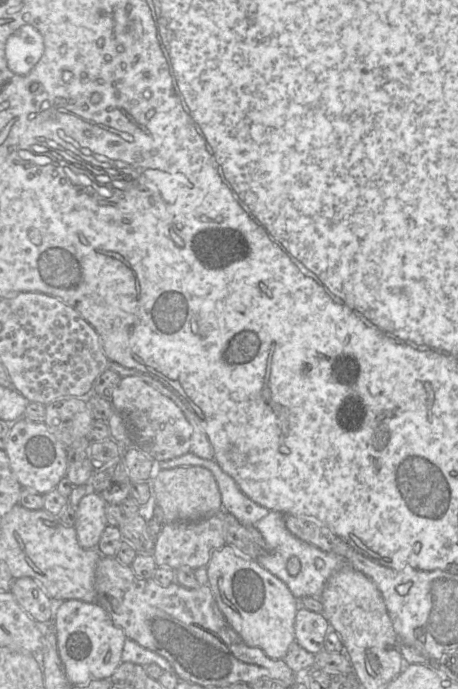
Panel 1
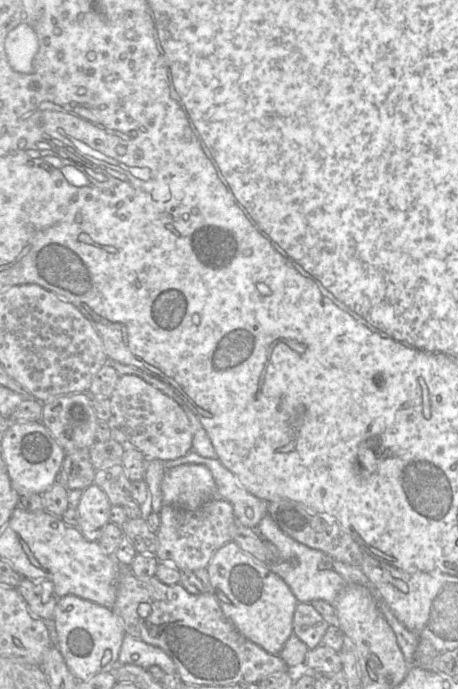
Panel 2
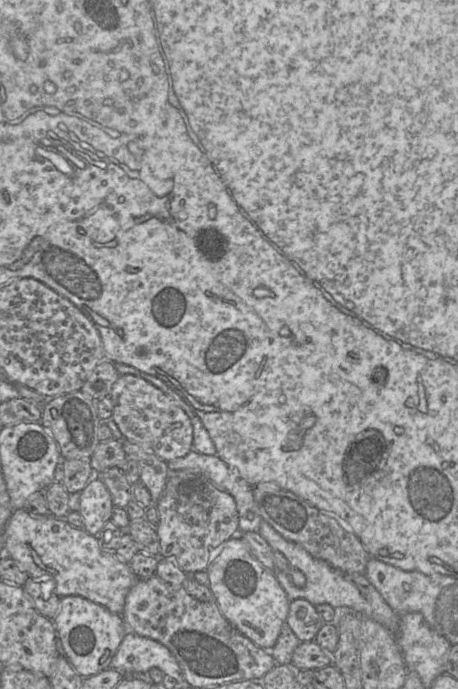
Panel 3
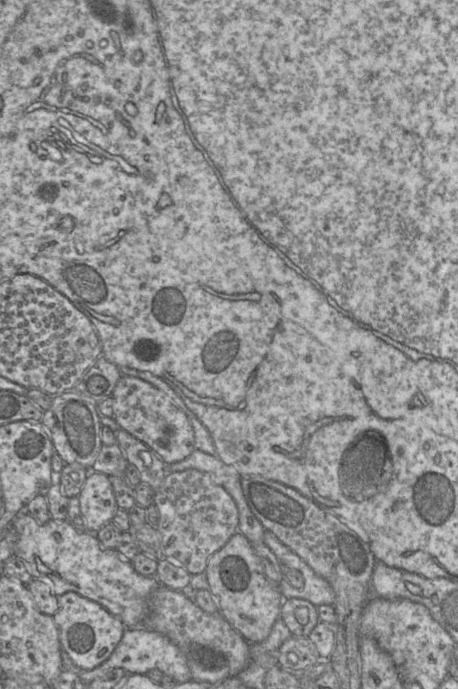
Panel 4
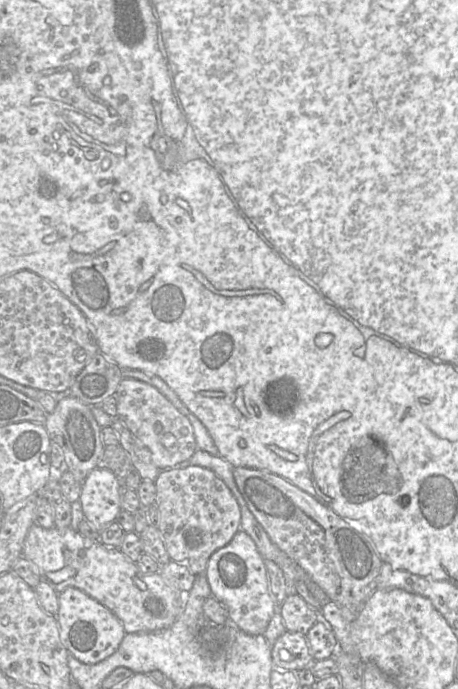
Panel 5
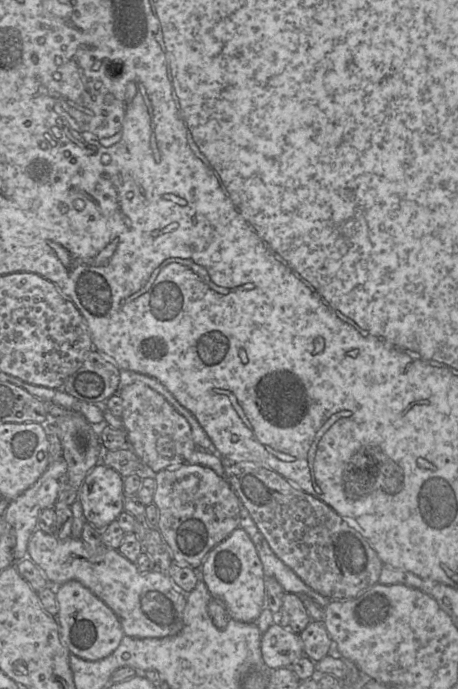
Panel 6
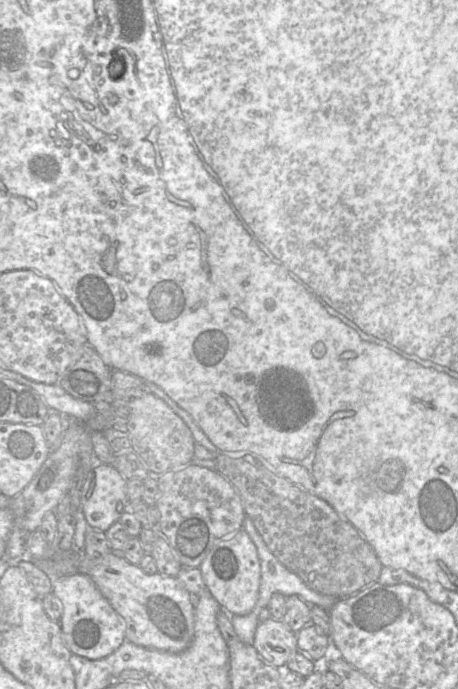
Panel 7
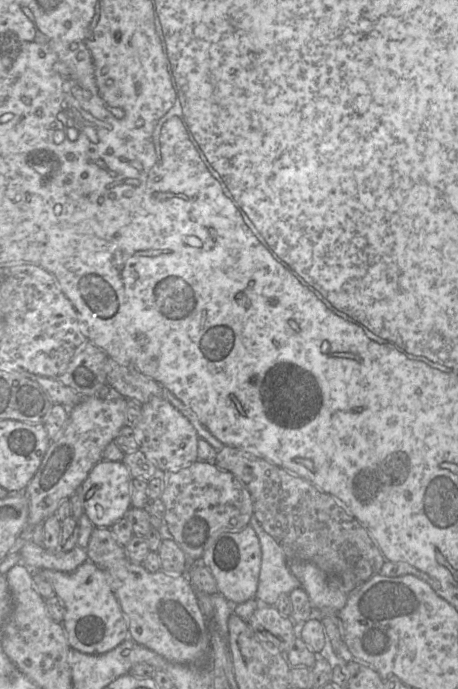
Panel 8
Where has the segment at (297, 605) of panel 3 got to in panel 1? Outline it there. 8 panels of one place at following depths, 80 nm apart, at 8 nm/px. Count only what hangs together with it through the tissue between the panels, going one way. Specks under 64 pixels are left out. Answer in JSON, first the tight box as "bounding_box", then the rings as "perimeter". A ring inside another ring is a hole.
{"bounding_box":[295,607,330,654],"perimeter":[[[299,607],[295,617],[295,640],[308,652],[317,654],[324,649],[330,624],[322,613]]]}

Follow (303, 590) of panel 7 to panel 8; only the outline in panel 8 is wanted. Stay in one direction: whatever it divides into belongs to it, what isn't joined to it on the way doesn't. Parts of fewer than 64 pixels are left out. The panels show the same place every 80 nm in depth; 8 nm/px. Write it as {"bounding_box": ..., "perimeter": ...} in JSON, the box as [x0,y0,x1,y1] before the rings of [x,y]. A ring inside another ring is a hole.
{"bounding_box":[249,515,301,606],"perimeter":[[[252,515],[249,525],[256,532],[261,547],[261,567],[255,598],[259,604],[275,606],[280,595],[301,588],[300,581],[289,570],[282,547],[262,528]]]}

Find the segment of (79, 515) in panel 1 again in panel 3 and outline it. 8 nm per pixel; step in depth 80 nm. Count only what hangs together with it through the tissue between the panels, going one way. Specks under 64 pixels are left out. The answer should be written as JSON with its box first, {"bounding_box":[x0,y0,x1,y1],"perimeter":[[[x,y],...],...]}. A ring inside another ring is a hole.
{"bounding_box":[79,476,114,535],"perimeter":[[[94,476],[80,493],[79,512],[84,529],[96,535],[111,519],[114,504],[105,484]]]}

